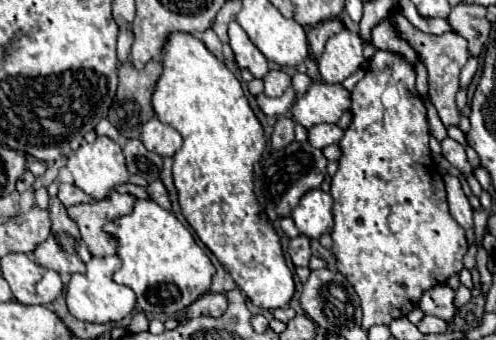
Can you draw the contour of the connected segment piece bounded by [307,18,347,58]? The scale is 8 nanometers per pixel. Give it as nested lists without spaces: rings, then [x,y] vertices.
[[[331,18],[331,20],[325,20],[317,26],[313,26],[309,32],[307,32],[307,40],[309,40],[309,46],[311,46],[311,52],[313,52],[313,58],[319,58],[319,54],[323,52],[325,48],[325,42],[329,36],[345,30],[347,26],[343,24],[341,18]]]

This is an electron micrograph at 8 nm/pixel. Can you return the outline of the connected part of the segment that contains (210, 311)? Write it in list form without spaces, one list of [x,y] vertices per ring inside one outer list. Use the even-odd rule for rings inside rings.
[[[205,292],[203,296],[199,296],[187,310],[185,316],[187,318],[197,318],[197,316],[221,316],[227,308],[227,298],[225,294],[217,294],[217,292]]]

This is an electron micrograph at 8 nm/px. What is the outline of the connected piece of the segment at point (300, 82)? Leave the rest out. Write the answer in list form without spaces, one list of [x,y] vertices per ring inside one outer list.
[[[295,72],[293,74],[293,88],[295,88],[295,92],[301,96],[303,92],[307,92],[307,88],[309,88],[309,84],[311,84],[311,78],[307,76],[307,74],[301,74],[301,72]]]

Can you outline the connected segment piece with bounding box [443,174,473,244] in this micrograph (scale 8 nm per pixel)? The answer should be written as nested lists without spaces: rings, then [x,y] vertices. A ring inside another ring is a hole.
[[[445,174],[443,180],[447,186],[449,212],[467,230],[467,240],[469,240],[469,244],[473,244],[473,208],[461,190],[461,180],[457,176],[449,176],[449,174]]]

